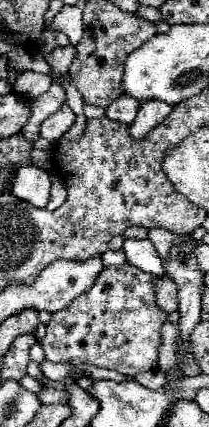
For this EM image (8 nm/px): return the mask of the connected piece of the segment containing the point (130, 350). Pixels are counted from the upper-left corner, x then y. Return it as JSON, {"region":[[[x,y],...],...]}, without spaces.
{"region":[[[122,264],[120,268],[106,268],[90,292],[82,292],[70,308],[62,308],[52,314],[52,320],[46,324],[46,336],[40,340],[40,346],[46,354],[46,360],[54,364],[74,364],[70,378],[80,378],[84,374],[84,364],[98,368],[110,368],[124,376],[136,376],[158,368],[158,352],[162,346],[160,326],[166,320],[166,314],[156,306],[156,276],[142,272],[132,264]]]}

